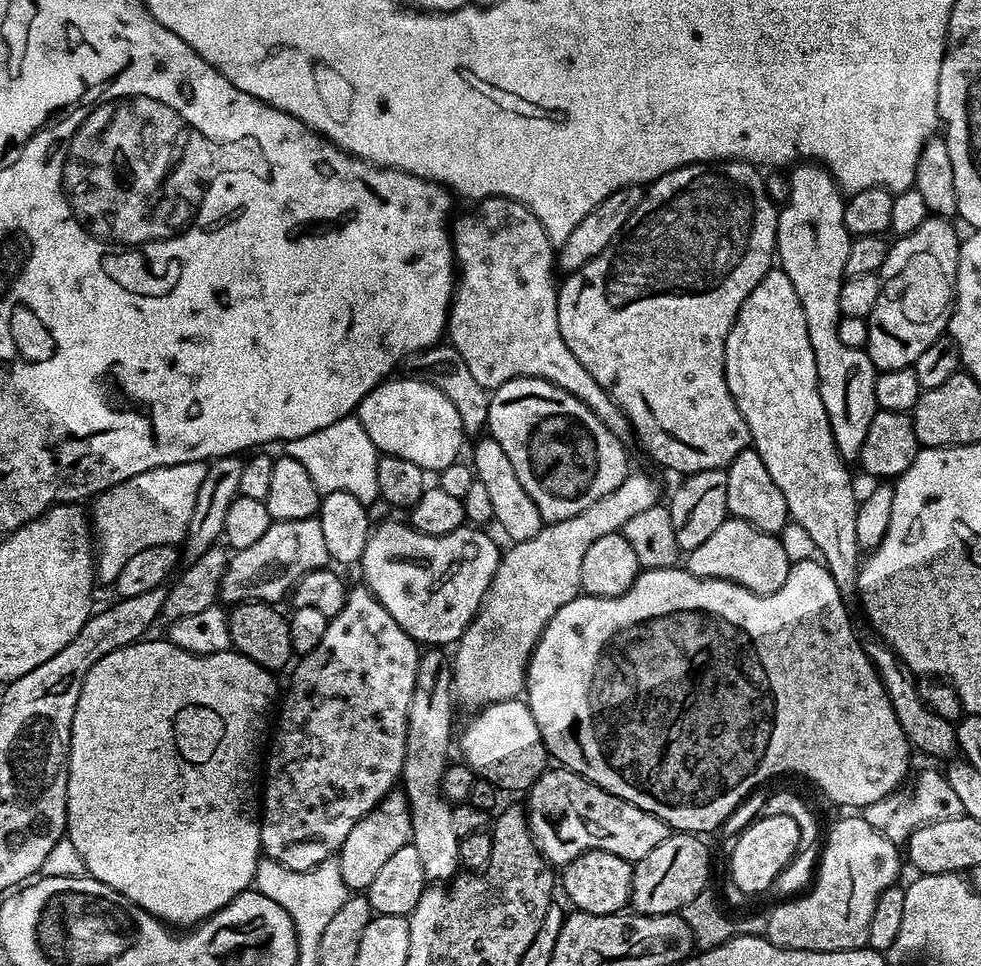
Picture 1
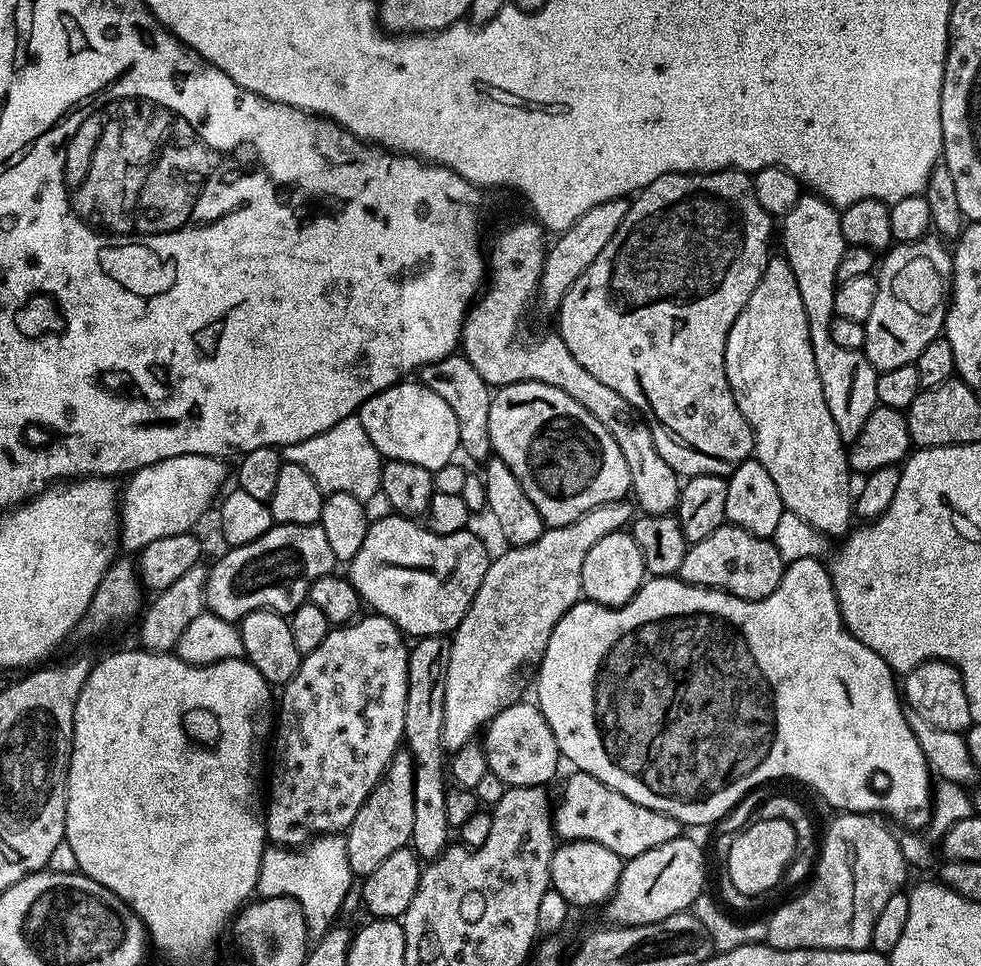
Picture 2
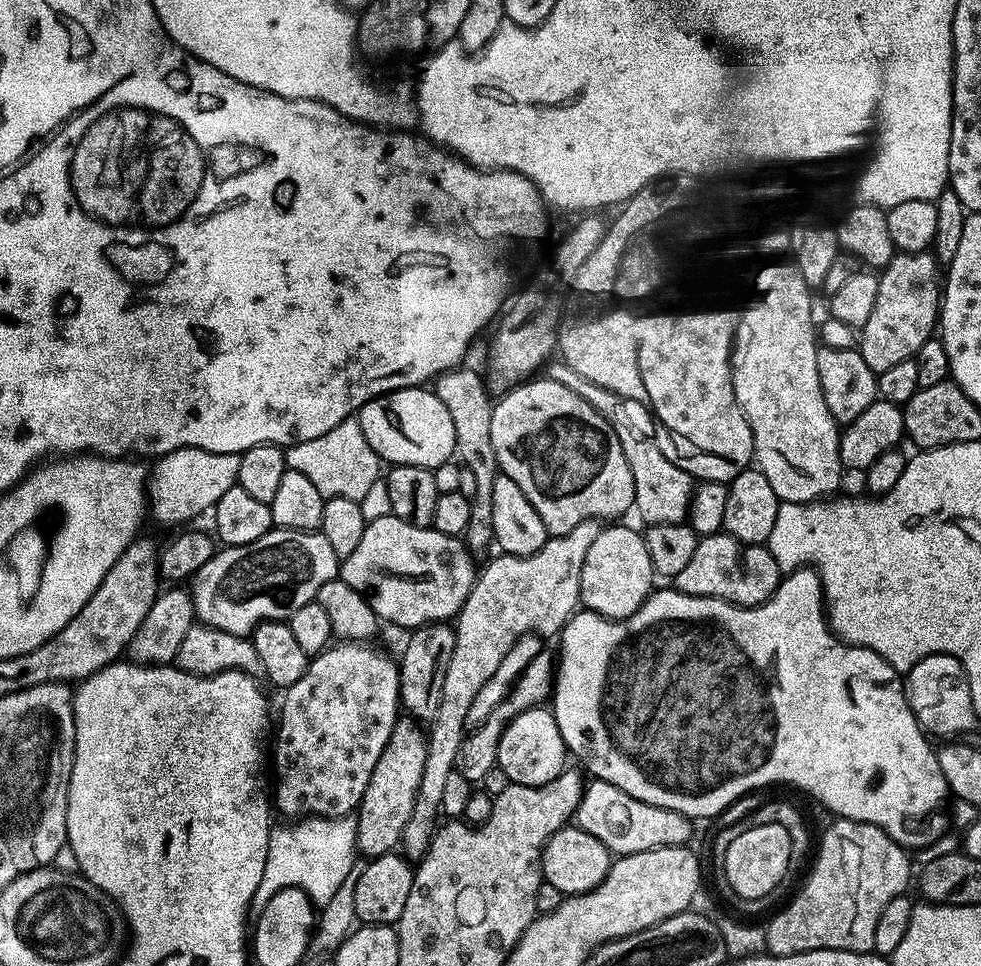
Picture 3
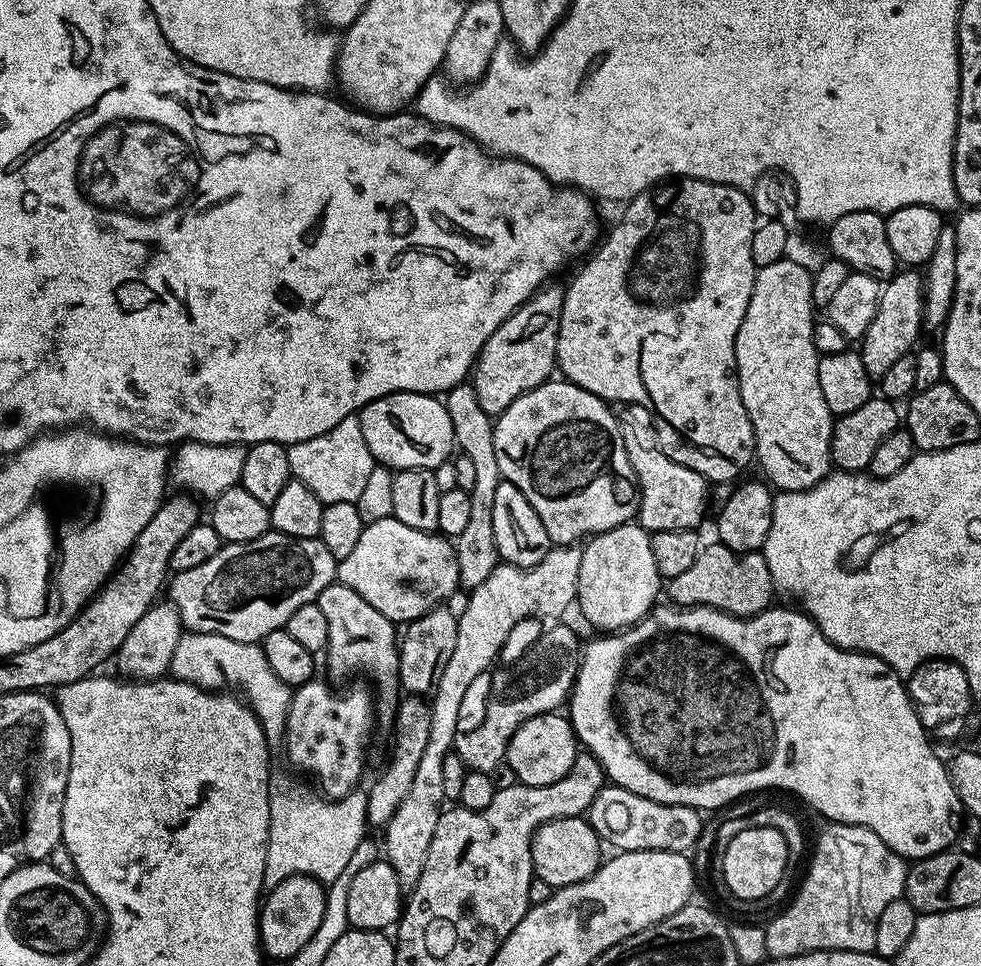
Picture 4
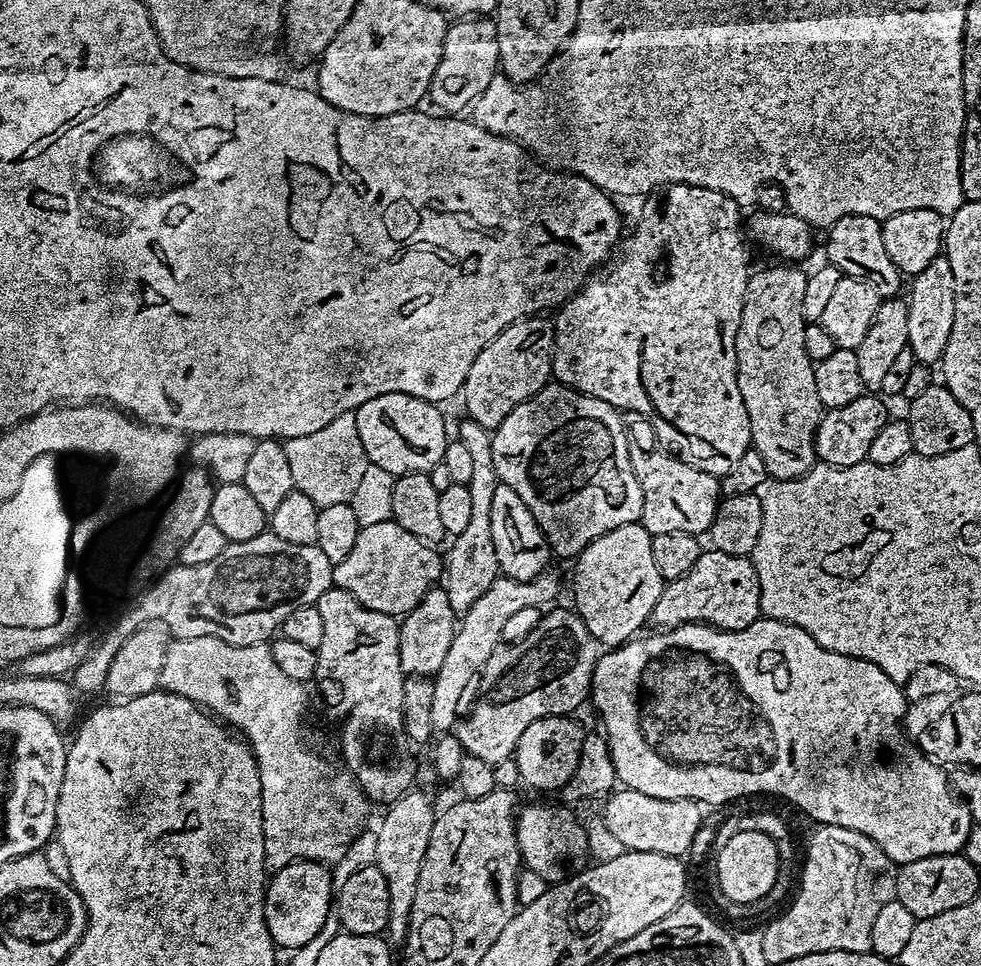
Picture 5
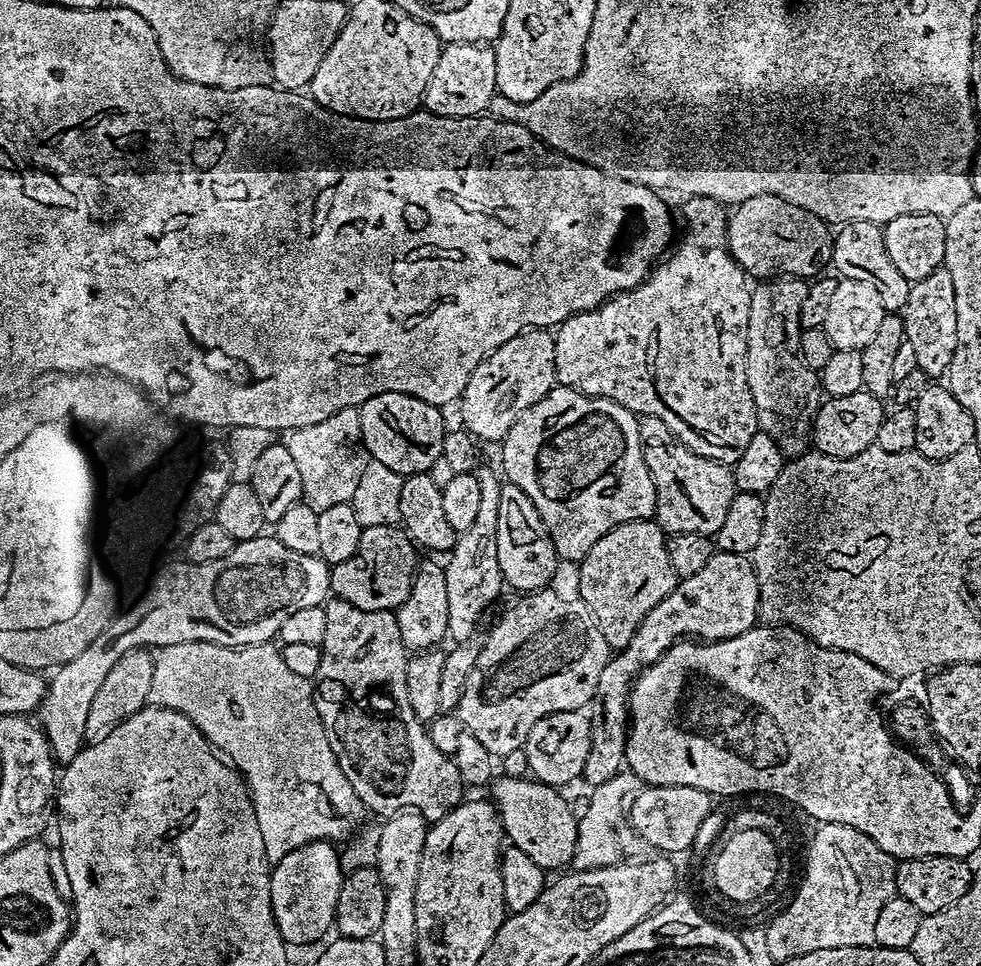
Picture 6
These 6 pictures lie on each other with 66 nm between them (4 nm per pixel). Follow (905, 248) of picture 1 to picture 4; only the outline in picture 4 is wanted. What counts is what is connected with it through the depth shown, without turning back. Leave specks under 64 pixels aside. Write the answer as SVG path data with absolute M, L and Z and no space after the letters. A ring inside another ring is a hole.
M900 270L883 285L874 322L870 322L866 334L858 344L858 355L869 376L879 378L886 374L886 370L890 370L890 366L894 366L898 358L909 355L917 347L916 339L924 328L924 282L925 277L919 271Z

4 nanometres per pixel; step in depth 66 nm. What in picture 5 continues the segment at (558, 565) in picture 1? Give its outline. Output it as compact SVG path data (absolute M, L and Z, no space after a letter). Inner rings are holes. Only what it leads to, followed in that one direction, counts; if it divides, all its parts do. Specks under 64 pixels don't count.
M541 574L532 580L512 580L501 575L492 583L490 590L486 590L486 594L482 594L482 598L478 598L478 602L474 602L474 606L470 606L470 610L459 617L454 642L450 642L450 650L442 661L442 670L438 670L432 680L434 703L430 705L430 718L437 733L447 733L457 723L456 711L460 708L460 699L471 684L473 687L474 678L479 677L486 658L501 643L503 636L500 635L503 634L504 627L527 608L553 603L551 600L559 594L560 584L548 575ZM405 791L387 805L388 813L380 820L380 829L376 832L376 857L374 863L382 870L382 878L386 878L386 888L390 890L390 918L386 929L389 941L403 941L408 934L408 917L412 914L414 894L418 891L418 874L422 874L422 862L426 858L426 846L430 846L430 830L434 830L434 822L438 815L432 809L432 800L424 792Z

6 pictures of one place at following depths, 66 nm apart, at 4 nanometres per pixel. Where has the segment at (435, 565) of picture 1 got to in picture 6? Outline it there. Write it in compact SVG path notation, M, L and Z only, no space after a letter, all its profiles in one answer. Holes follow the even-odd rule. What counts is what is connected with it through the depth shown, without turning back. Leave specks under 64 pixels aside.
M387 524L365 527L360 533L356 552L331 565L331 591L339 599L350 602L362 610L395 610L410 592L412 578L418 567L418 555L416 556L415 551L417 552L417 549L413 541L399 527Z

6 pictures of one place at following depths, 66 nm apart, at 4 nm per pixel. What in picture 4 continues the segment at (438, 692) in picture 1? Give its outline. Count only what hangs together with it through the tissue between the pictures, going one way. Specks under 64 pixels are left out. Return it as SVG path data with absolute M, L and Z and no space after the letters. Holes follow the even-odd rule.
M437 606L422 614L422 618L408 621L398 640L400 657L398 672L400 686L405 693L427 697L435 692L438 678L446 670L446 662L454 655L454 645L458 643L458 616L448 606Z

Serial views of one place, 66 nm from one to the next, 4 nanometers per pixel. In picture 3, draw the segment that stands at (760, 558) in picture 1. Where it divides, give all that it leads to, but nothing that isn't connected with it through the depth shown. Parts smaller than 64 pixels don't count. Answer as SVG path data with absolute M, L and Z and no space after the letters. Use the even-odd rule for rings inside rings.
M721 530L712 536L701 536L689 564L674 577L678 592L695 596L713 596L728 600L740 608L765 604L776 593L782 579L782 570L774 562L774 554L763 544L739 544L733 536Z

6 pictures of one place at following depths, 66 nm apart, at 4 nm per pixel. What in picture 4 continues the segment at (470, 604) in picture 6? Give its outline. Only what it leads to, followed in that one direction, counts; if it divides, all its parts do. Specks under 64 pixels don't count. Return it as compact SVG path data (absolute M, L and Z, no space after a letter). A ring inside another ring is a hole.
M471 383L454 386L446 394L446 407L455 447L457 444L462 455L470 458L470 463L478 473L474 477L474 490L470 494L470 518L466 530L462 530L462 534L454 538L460 582L465 589L471 590L486 582L486 578L490 578L497 564L501 563L494 542L494 494L502 477L498 470L498 457L494 454L494 420L486 414L486 410L482 410L482 406L478 406L478 394L472 389Z

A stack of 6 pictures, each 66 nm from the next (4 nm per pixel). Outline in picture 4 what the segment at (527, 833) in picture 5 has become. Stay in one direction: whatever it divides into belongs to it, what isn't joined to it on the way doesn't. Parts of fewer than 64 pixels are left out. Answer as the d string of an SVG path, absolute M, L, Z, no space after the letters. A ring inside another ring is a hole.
M584 816L558 818L546 822L532 839L532 871L535 879L546 882L555 890L590 878L602 863L600 844L602 837L592 829L592 825Z

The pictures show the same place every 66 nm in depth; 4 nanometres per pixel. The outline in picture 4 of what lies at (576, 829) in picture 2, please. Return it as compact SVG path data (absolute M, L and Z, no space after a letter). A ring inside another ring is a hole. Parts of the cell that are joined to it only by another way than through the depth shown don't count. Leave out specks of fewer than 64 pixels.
M615 786L601 788L586 813L592 829L600 837L606 837L607 843L609 840L613 844L613 849L622 852L662 850L685 854L691 853L691 848L700 840L700 831L704 828L700 816L701 813L690 806L654 802L650 798L642 798L630 790Z

